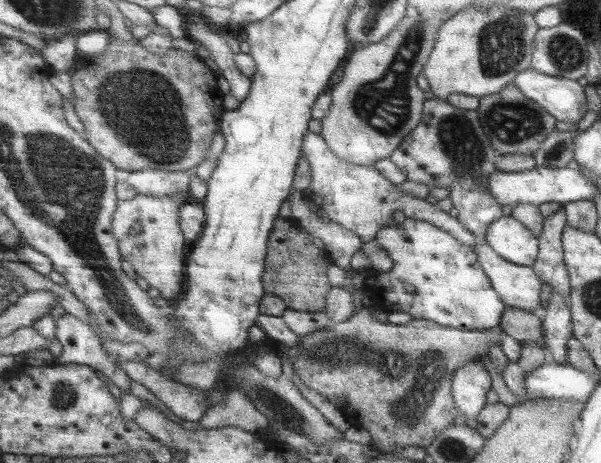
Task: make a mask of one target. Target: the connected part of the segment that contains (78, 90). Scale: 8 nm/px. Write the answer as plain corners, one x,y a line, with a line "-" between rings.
121,37
112,38
112,44
104,54
81,55
80,63
72,71
74,110
84,123
84,137
98,153
116,163
116,167
128,172
146,168
191,171
206,159
212,139
221,127
221,116
226,111
222,106
224,93
218,87
219,74
209,69
203,58
196,54
174,48
166,54
155,54
140,41
124,42

